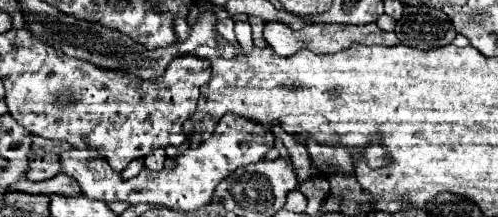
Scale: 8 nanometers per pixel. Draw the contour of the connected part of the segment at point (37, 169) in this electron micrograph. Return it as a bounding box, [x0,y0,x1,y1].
[25,153,61,181]

